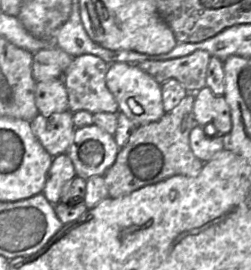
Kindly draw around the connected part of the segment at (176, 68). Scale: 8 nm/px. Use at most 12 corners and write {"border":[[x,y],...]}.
{"border":[[205,50],[137,66],[159,84],[179,81],[188,92],[206,86]]}

